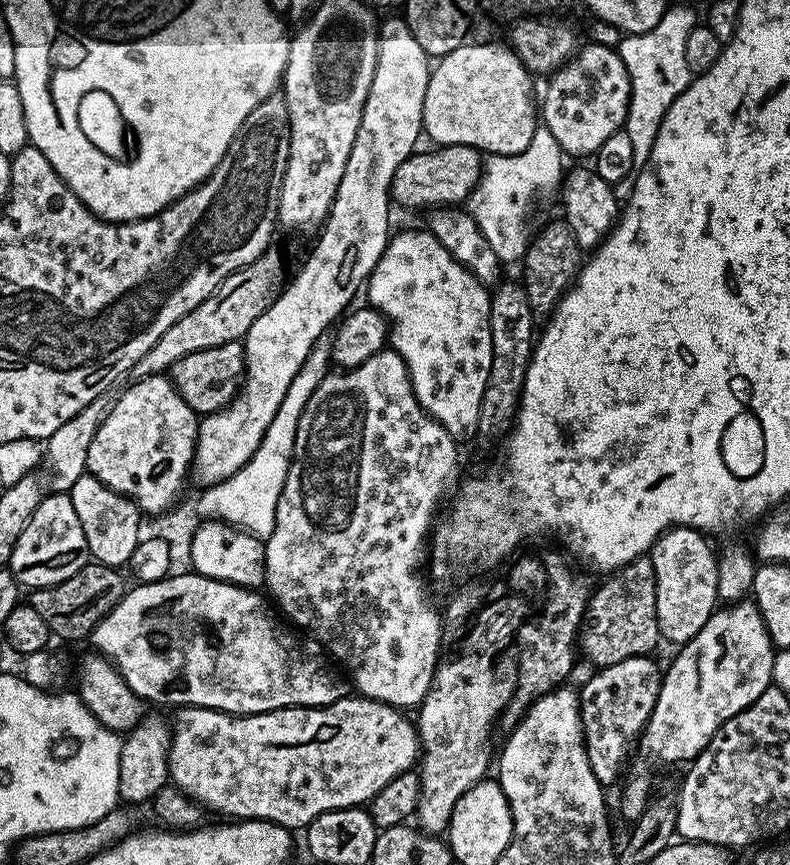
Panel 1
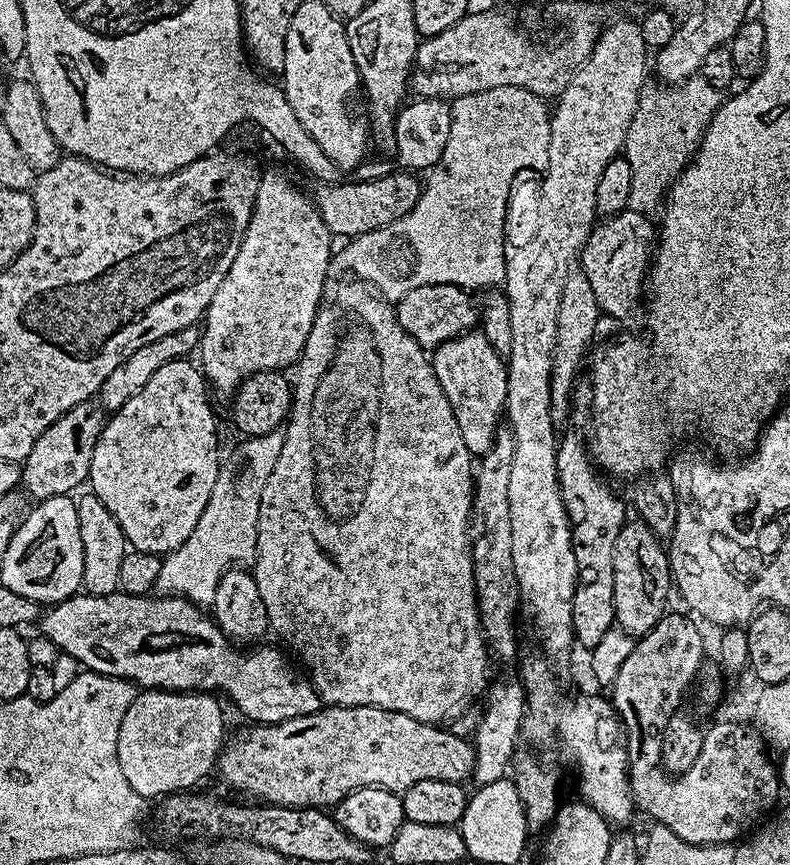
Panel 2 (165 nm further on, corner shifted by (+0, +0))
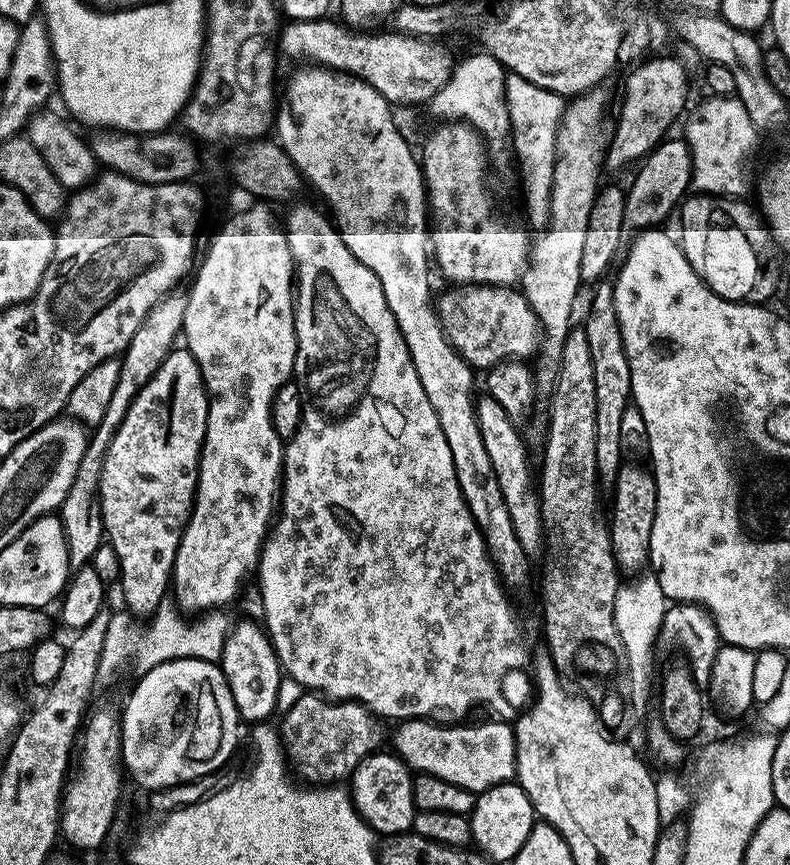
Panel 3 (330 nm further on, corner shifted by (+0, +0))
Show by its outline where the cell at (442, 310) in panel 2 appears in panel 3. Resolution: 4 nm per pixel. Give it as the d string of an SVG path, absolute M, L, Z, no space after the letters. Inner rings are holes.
M462 284L439 293L434 307L448 340L456 347L461 358L476 370L493 368L501 360L515 358L527 361L542 347L542 329L534 310L523 291L493 284Z

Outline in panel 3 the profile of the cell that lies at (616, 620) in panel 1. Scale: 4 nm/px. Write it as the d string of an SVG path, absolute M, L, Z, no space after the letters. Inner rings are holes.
M621 463L614 485L616 498L612 502L610 527L612 529L612 549L621 573L640 574L649 567L650 530L656 517L656 479L651 471L640 464Z

